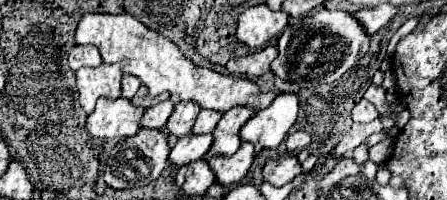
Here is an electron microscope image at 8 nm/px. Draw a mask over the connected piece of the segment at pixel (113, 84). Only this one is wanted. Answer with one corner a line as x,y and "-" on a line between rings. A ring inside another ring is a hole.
98,65
98,67
82,67
76,71
76,83
80,93
80,105
86,113
94,111
98,97
118,99
121,96
122,67
114,65

